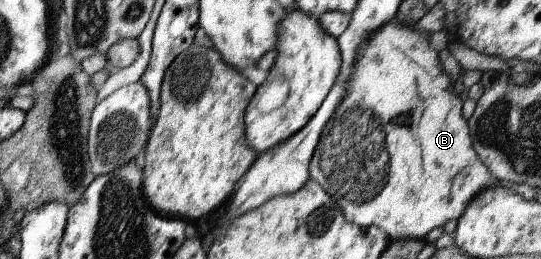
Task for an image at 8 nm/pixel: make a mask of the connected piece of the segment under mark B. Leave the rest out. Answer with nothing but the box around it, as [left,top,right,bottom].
[309,16,504,242]

